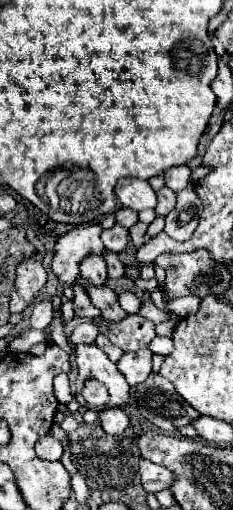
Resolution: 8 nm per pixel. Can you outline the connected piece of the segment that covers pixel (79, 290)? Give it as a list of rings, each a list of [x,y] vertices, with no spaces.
[[[75,282],[73,291],[75,295],[73,298],[73,310],[76,316],[93,319],[101,315],[101,311],[90,302],[90,298],[83,287]]]

